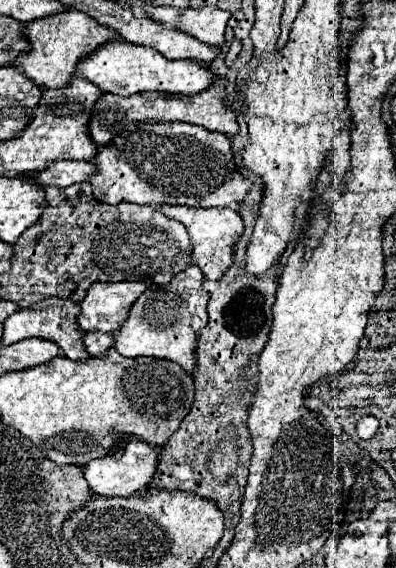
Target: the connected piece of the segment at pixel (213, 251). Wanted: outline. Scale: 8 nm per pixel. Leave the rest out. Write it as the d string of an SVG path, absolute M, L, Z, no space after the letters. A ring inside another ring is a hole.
M165 205L165 207L161 207L161 211L167 217L173 217L173 219L181 221L187 227L187 231L191 235L191 243L193 243L195 263L201 267L201 271L203 271L203 275L207 279L219 281L225 275L225 271L231 267L235 245L237 245L239 237L243 235L243 219L241 219L241 215L235 209L229 209L229 207L203 209L203 207Z

